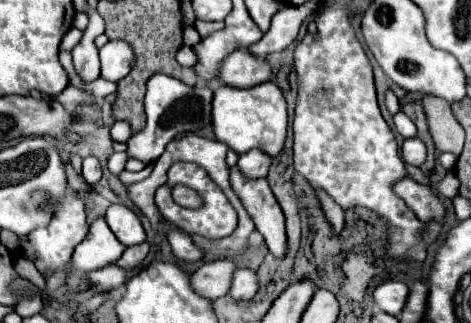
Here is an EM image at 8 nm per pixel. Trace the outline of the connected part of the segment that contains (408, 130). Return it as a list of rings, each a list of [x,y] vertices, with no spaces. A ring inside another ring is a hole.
[[[404,112],[394,114],[392,120],[394,120],[394,126],[396,126],[398,134],[402,134],[404,138],[414,138],[416,136],[416,126],[414,126],[414,122]]]

